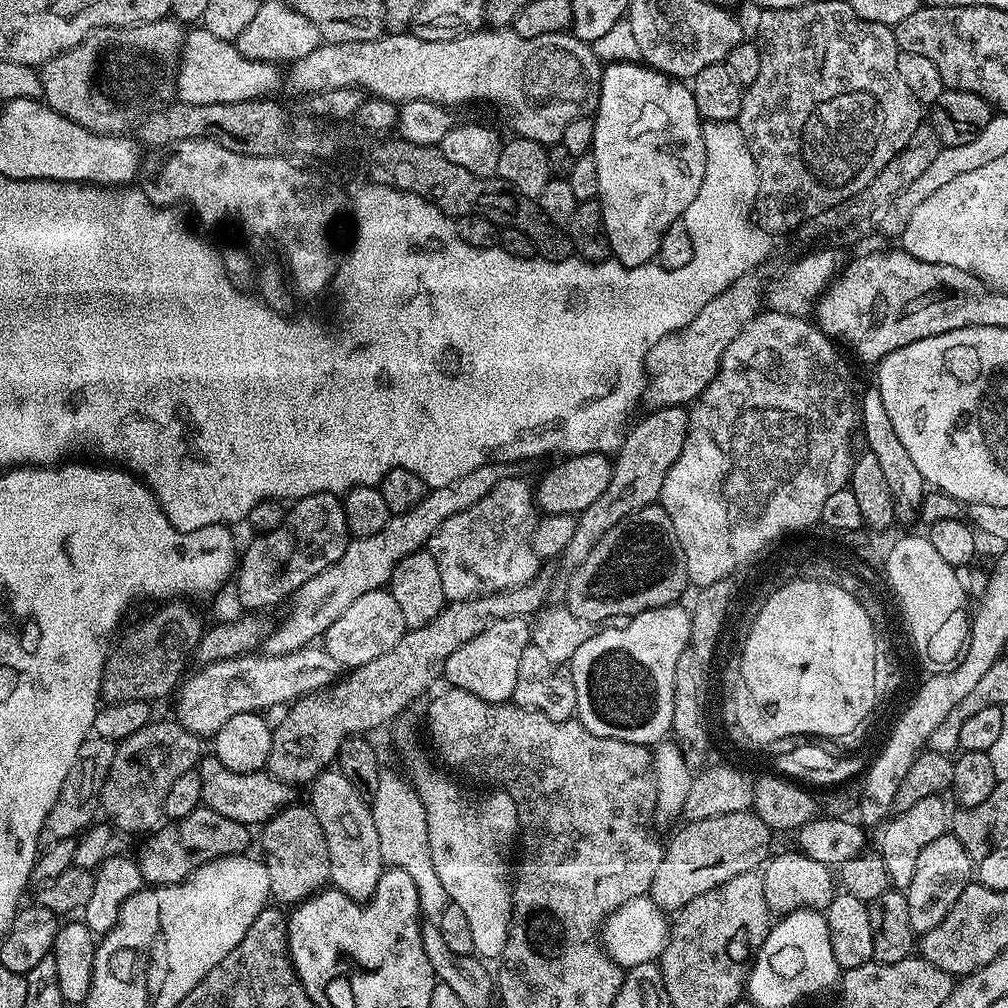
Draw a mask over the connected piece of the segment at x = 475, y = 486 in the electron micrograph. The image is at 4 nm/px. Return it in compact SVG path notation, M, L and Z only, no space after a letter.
M484 464L478 470L466 474L458 482L431 489L424 495L422 502L418 502L418 506L393 515L389 519L387 526L382 530L378 530L378 534L370 534L370 538L353 539L348 543L342 558L338 558L336 564L331 564L326 570L314 574L314 578L310 578L310 582L303 584L291 597L290 604L293 604L293 608L289 610L288 617L273 632L271 629L267 633L262 645L263 651L269 656L281 656L299 648L307 648L313 642L319 641L326 629L337 620L338 614L344 613L352 603L358 598L362 598L362 594L370 594L374 590L384 588L392 579L394 566L398 566L398 562L402 562L402 558L406 558L406 554L421 551L427 545L428 539L440 529L442 522L446 522L446 518L454 518L454 514L458 514L462 510L466 510L480 502L500 479L502 479L501 465Z

